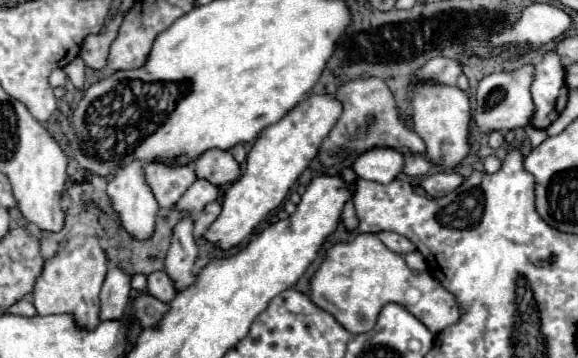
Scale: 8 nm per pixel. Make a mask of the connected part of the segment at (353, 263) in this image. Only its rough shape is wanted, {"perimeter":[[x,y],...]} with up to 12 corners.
{"perimeter":[[376,235],[328,249],[310,297],[354,335],[402,305],[434,335],[462,309]]}

